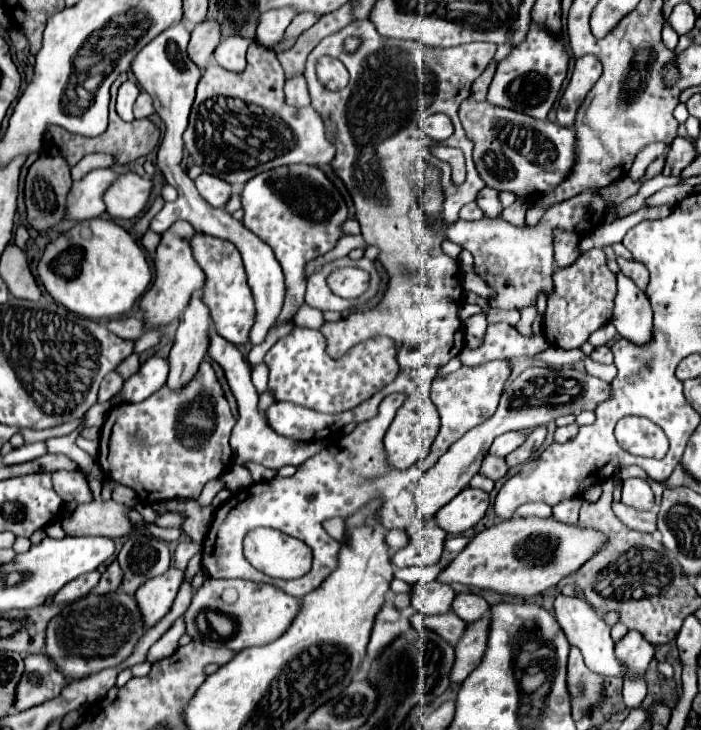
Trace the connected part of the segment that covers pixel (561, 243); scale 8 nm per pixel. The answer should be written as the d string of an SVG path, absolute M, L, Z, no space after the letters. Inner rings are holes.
M555 229L555 233L553 233L553 249L555 249L555 261L557 261L559 267L567 267L577 259L579 241L581 239L579 239L577 233L567 233L567 231Z

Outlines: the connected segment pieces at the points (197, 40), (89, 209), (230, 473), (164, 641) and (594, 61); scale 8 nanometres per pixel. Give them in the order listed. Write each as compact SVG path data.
M203 21L191 31L191 41L187 47L187 53L199 69L205 69L211 61L211 55L215 47L219 45L221 35L219 35L219 25L215 21Z
M93 169L81 181L75 181L67 195L67 219L93 219L105 213L105 191L119 177L115 169Z
M231 465L225 473L219 475L219 481L229 489L229 491L239 491L239 489L245 489L253 483L253 477L249 473L247 467L243 465Z
M183 615L171 625L171 629L149 649L147 653L147 661L155 663L159 659L165 659L167 655L171 655L177 647L179 647L179 637L185 633L185 625L183 625Z
M585 55L585 57L577 59L571 81L569 81L569 85L561 97L559 109L557 109L559 125L573 127L579 105L583 103L583 99L587 97L587 93L591 91L591 87L597 83L599 77L601 77L601 63L597 57Z

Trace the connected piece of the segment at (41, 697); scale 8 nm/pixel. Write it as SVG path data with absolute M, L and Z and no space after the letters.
M31 653L25 657L25 673L17 687L15 707L19 711L41 705L53 697L57 697L63 687L69 685L69 679L51 665L51 657L41 653Z

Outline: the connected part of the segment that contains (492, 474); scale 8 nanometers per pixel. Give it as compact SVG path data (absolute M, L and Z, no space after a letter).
M485 457L483 463L481 463L479 473L481 473L483 477L489 477L489 479L497 481L497 479L501 479L501 477L507 473L507 469L509 469L509 467L505 465L503 459L499 459L499 457Z

